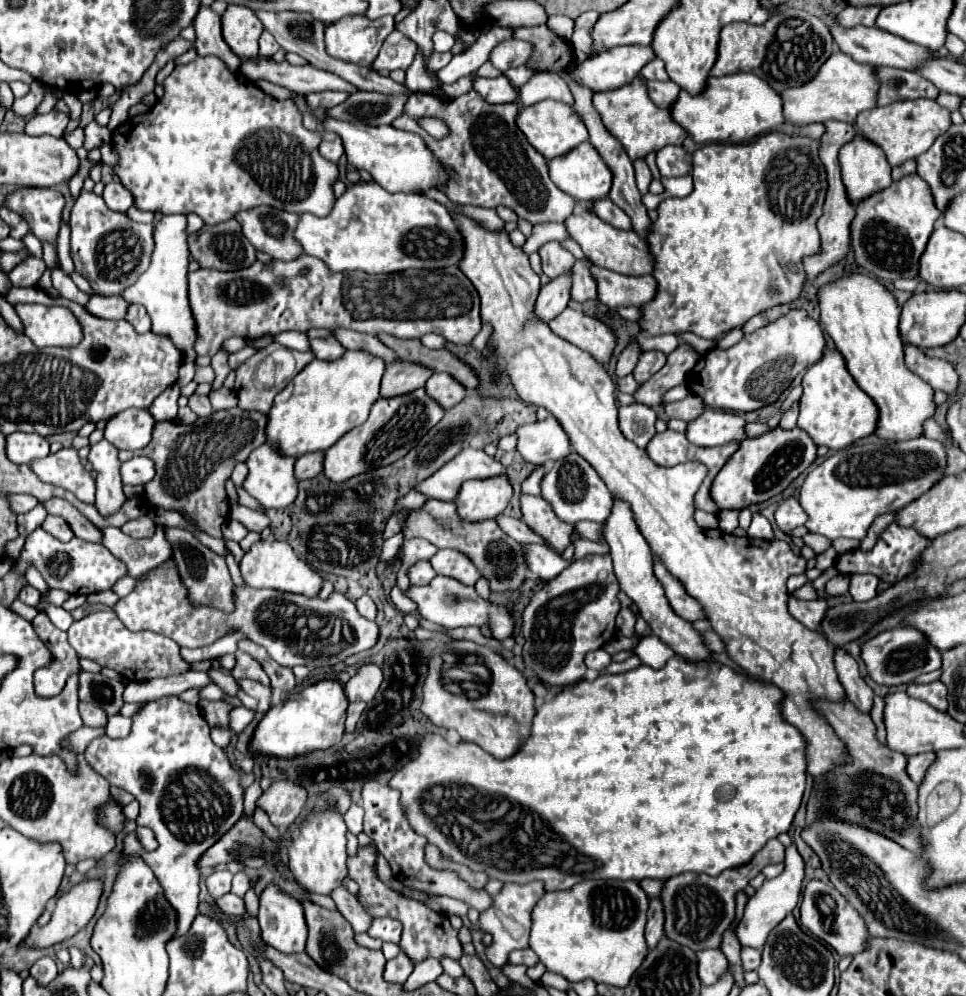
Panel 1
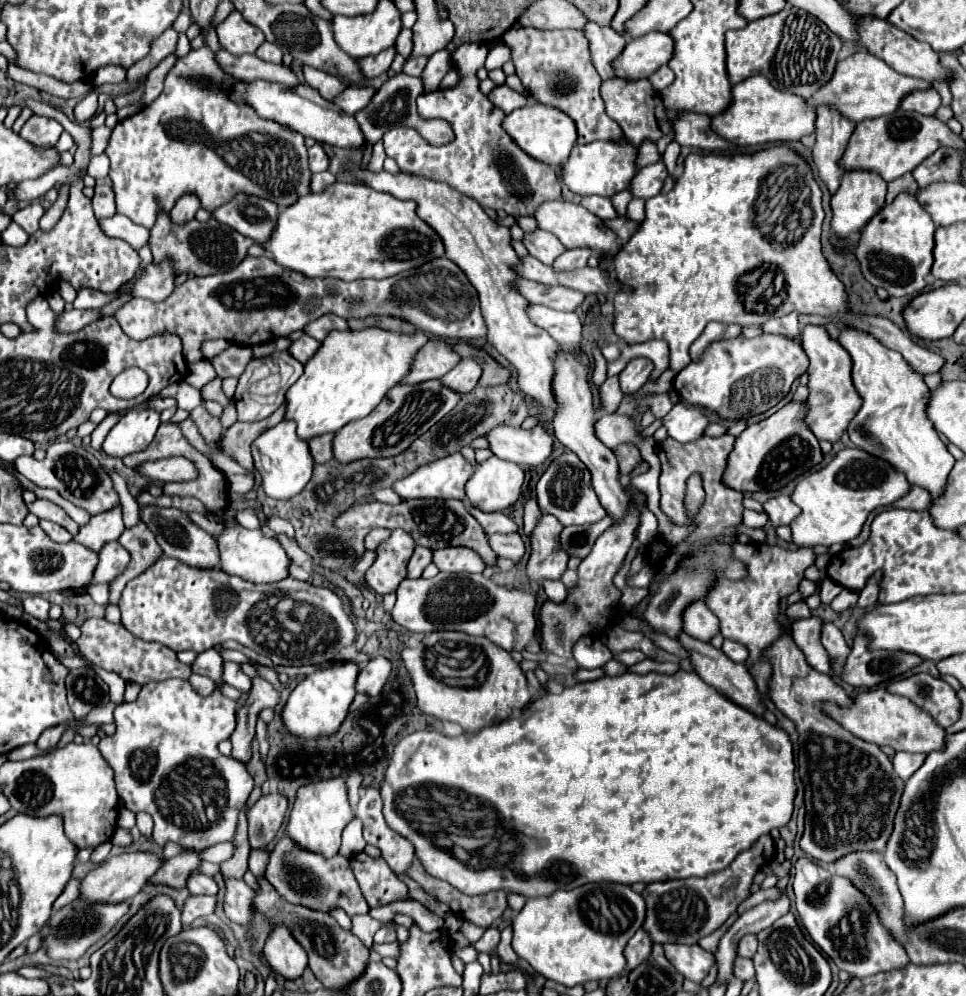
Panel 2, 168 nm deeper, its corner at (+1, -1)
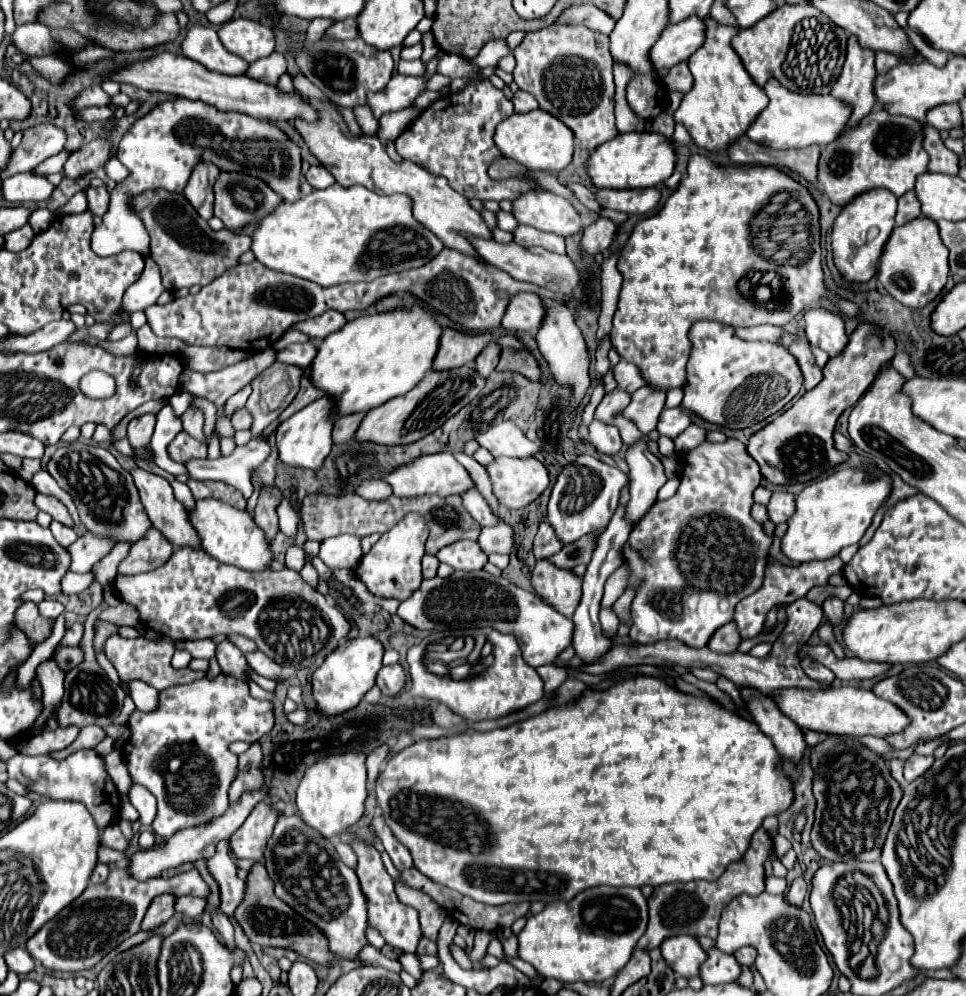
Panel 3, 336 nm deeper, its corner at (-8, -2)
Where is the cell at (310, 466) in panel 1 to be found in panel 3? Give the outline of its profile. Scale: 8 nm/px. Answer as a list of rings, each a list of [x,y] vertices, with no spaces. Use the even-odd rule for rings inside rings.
[[[363,414],[341,416],[333,426],[333,444],[345,444],[347,440],[351,440],[359,428],[361,418],[363,418]]]

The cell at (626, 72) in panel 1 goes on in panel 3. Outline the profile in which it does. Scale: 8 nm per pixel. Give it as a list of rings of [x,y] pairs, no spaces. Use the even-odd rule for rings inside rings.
[[[687,18],[679,24],[669,24],[655,42],[655,46],[649,52],[651,64],[655,70],[673,68],[679,62],[685,62],[691,54],[697,52],[697,48],[705,40],[703,20],[701,18]]]

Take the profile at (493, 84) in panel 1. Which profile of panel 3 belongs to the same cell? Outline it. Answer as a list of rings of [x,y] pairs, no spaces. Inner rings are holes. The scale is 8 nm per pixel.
[[[517,90],[517,92],[513,94],[511,102],[513,102],[513,106],[515,106],[515,112],[531,112],[531,110],[535,110],[535,108],[539,106],[537,100],[535,100],[529,92],[523,92],[523,90]]]

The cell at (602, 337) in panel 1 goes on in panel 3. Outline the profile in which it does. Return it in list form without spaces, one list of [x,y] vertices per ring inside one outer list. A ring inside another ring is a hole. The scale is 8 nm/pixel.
[[[523,294],[513,296],[513,302],[509,302],[509,308],[503,316],[503,328],[511,332],[539,332],[549,308],[539,296]]]

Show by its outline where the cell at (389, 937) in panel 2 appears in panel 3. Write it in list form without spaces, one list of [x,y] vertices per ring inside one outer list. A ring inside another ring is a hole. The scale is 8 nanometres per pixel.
[[[359,846],[353,848],[359,862],[357,862],[357,876],[361,882],[361,890],[365,892],[367,900],[369,900],[369,922],[381,932],[381,936],[385,938],[385,942],[393,948],[399,948],[403,952],[415,952],[417,942],[421,938],[421,928],[419,928],[419,920],[417,920],[417,910],[403,904],[399,906],[399,898],[395,894],[393,888],[393,878],[389,876],[389,872],[385,870],[383,862],[381,862],[381,854],[371,848],[371,846]]]

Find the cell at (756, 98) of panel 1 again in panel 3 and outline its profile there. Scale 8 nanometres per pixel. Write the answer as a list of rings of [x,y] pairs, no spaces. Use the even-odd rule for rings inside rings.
[[[769,78],[763,86],[769,104],[767,108],[751,122],[749,130],[745,132],[753,142],[765,144],[769,148],[805,148],[811,144],[825,146],[833,142],[839,132],[843,130],[849,118],[849,106],[835,100],[833,96],[803,96],[787,90],[775,78]]]

